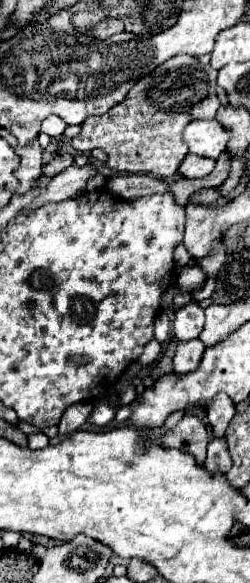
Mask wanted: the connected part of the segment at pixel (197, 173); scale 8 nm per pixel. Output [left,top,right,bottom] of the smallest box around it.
[178,153,216,179]

